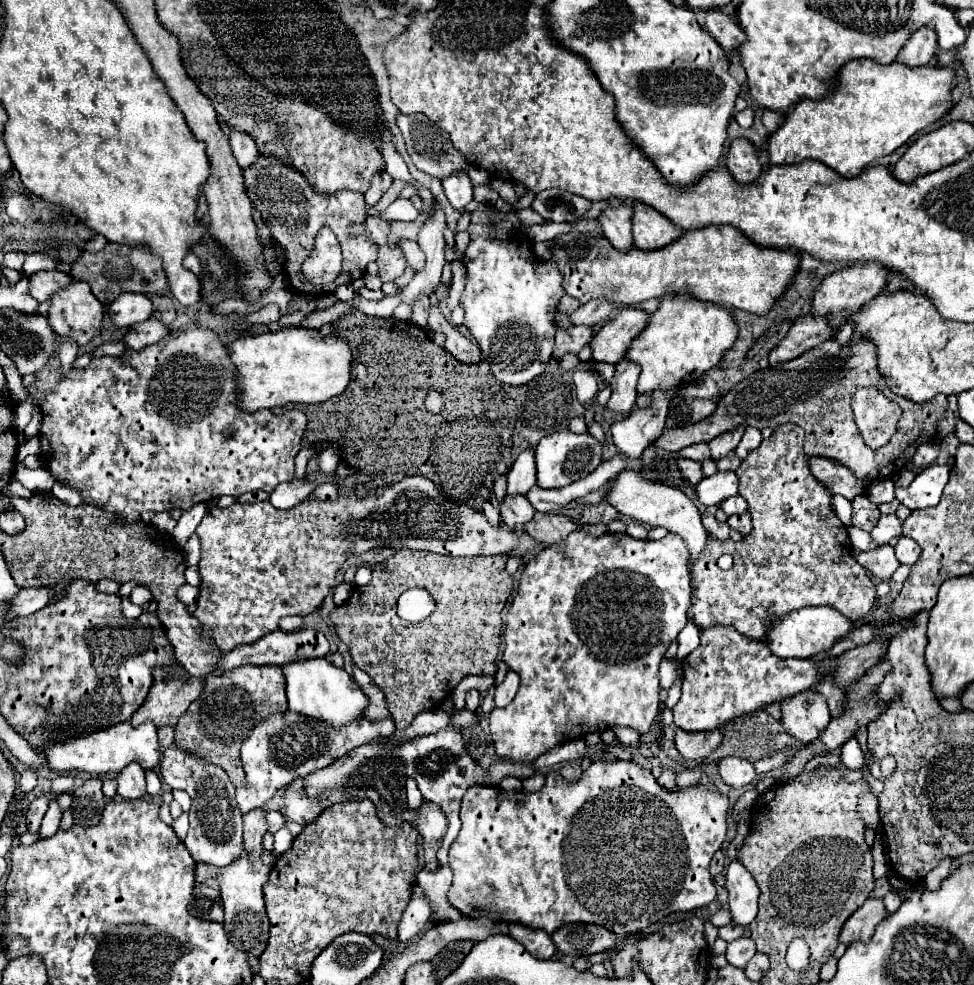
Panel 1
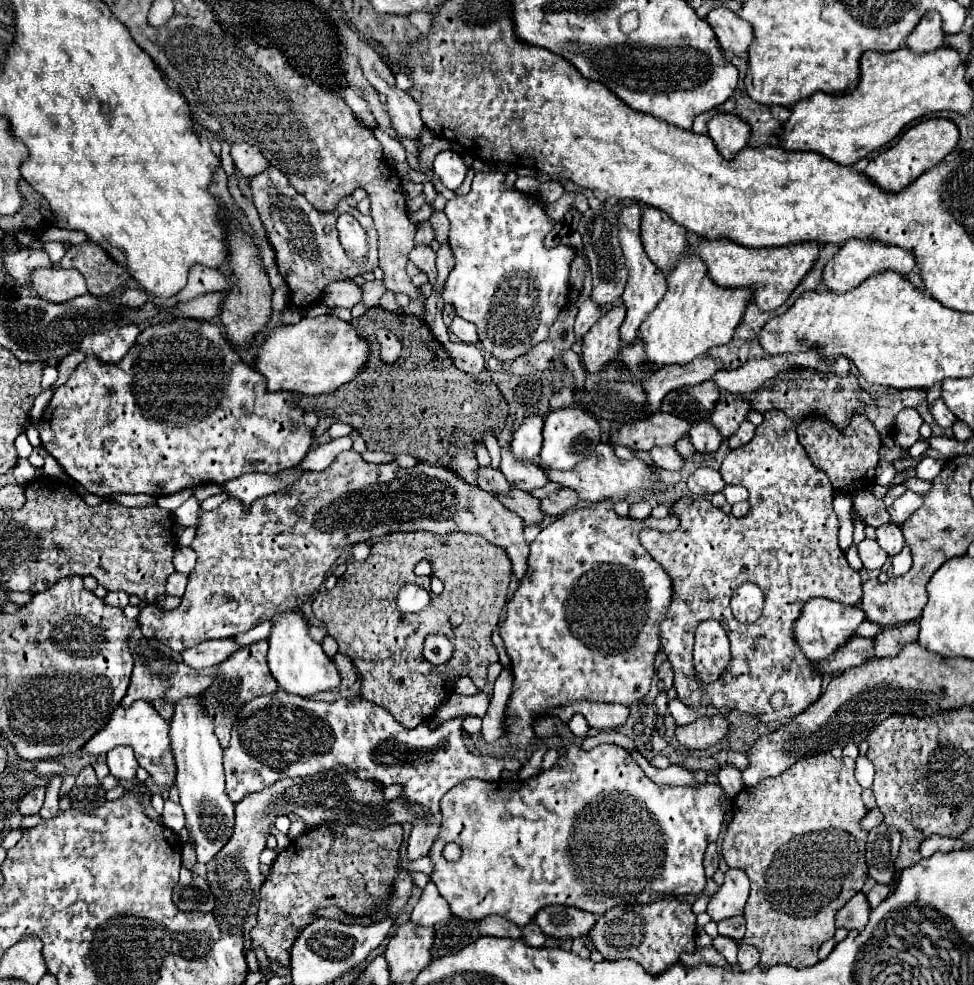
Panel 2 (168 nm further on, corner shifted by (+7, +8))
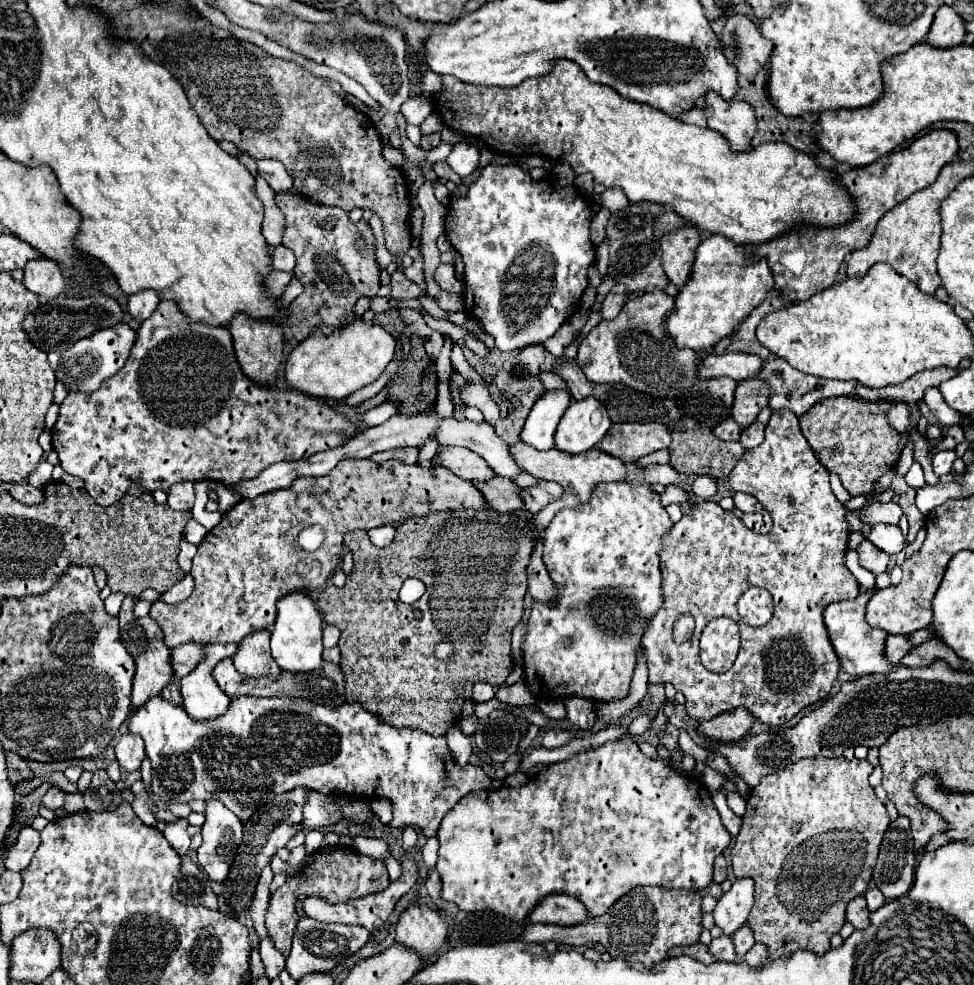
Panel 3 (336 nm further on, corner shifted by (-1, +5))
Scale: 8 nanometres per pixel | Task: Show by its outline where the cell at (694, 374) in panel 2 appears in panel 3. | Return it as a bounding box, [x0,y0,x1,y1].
[697,353,763,381]

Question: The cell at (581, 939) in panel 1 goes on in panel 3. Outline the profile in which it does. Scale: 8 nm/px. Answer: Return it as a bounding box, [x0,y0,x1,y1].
[529,893,589,925]

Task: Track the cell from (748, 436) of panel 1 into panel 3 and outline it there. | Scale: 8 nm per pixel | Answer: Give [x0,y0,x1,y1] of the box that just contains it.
[739,421,765,449]

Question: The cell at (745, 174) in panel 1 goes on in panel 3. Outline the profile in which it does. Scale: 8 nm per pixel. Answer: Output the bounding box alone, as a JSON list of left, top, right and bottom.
[705,95,757,151]

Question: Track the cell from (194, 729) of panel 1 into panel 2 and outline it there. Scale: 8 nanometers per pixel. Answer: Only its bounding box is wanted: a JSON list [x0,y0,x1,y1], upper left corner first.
[201,640,277,746]

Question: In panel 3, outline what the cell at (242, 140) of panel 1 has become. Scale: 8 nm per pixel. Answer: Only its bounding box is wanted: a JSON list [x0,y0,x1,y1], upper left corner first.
[257,159,293,191]

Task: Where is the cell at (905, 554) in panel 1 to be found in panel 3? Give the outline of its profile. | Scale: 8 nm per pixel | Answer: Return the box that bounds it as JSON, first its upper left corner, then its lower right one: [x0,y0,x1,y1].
[867,525,907,555]

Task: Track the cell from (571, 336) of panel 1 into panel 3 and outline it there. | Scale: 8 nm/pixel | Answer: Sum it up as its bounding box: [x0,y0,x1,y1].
[599,285,627,321]

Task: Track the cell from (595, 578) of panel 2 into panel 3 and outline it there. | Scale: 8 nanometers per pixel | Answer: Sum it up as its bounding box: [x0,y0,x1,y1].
[523,481,673,701]

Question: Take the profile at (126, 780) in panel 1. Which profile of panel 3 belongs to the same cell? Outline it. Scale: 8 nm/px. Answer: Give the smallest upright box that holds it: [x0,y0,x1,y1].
[115,733,145,773]

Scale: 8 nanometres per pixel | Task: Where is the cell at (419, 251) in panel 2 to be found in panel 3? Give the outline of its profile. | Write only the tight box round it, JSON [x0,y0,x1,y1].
[435,263,463,295]

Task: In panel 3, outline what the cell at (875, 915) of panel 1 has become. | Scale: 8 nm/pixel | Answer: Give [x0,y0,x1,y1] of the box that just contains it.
[847,897,871,929]

